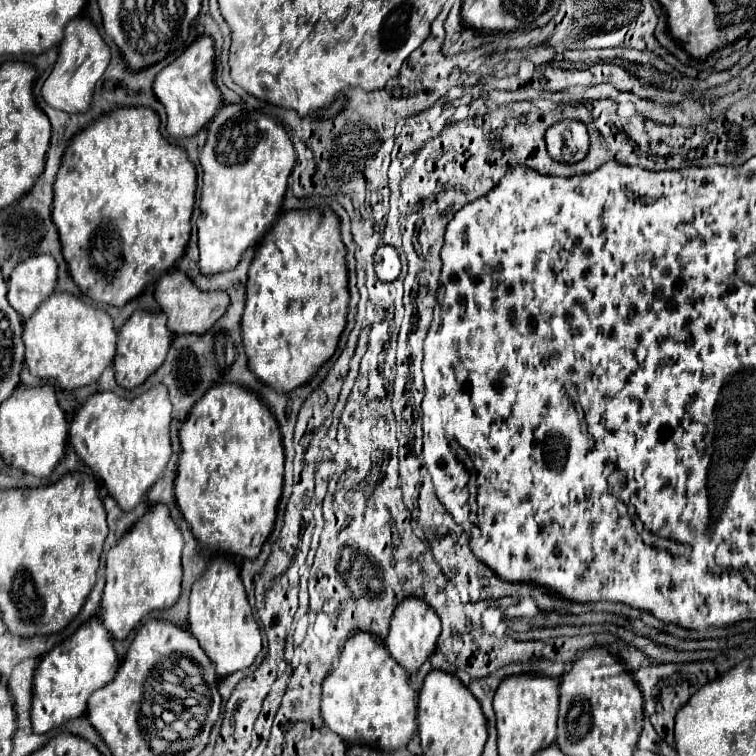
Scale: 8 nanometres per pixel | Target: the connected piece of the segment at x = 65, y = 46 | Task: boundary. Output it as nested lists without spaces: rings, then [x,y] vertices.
[[[87,17],[71,19],[71,23],[65,27],[65,37],[59,45],[57,63],[43,85],[43,99],[59,111],[67,111],[67,113],[87,111],[95,83],[99,81],[107,65],[109,65],[109,47],[99,35],[95,23]]]

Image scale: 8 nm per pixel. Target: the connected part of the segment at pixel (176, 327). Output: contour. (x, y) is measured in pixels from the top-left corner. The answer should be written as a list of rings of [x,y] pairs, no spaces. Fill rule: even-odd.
[[[171,269],[157,281],[155,289],[155,301],[167,313],[169,329],[175,335],[183,333],[205,333],[211,329],[211,325],[227,311],[229,307],[229,295],[225,291],[201,291],[185,273],[179,269]]]

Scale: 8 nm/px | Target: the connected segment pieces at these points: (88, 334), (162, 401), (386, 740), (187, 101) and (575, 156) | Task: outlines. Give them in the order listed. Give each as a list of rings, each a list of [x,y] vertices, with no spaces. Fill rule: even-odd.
[[[53,293],[43,305],[23,323],[25,363],[39,379],[55,379],[61,389],[73,391],[91,385],[113,363],[117,331],[113,319],[83,303],[71,293]]]
[[[153,385],[135,399],[117,397],[113,391],[97,391],[89,395],[73,415],[69,443],[79,459],[99,475],[119,507],[133,511],[167,467],[171,455],[169,425],[171,401],[163,385]]]
[[[369,633],[351,635],[333,671],[325,677],[321,717],[325,725],[347,743],[375,745],[375,749],[399,749],[417,729],[417,699],[407,671],[391,659],[387,647]]]
[[[209,35],[195,39],[173,63],[169,63],[153,83],[153,93],[167,111],[167,131],[173,137],[191,137],[215,117],[223,103],[221,91],[215,85],[215,47]]]
[[[561,121],[545,133],[547,153],[555,161],[579,163],[589,151],[589,135],[581,121]]]

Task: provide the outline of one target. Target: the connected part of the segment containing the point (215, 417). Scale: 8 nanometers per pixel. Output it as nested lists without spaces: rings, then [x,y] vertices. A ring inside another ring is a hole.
[[[213,385],[193,405],[187,421],[179,429],[179,441],[181,455],[175,477],[175,499],[199,549],[223,551],[245,559],[257,557],[273,529],[283,491],[283,445],[279,425],[269,407],[241,385]]]

